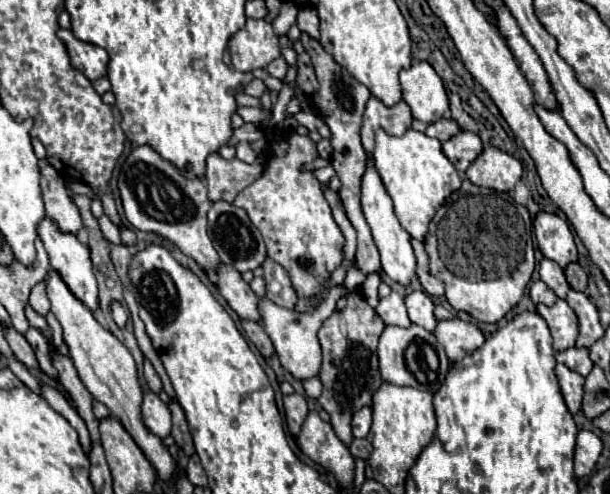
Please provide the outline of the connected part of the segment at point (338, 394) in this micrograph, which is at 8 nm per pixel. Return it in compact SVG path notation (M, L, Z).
M352 291L348 295L348 305L344 307L344 311L328 317L318 331L322 345L322 369L318 377L324 383L318 403L330 415L330 423L344 445L350 445L354 439L352 415L362 407L370 407L374 391L378 391L378 387L382 385L380 371L376 369L376 347L382 331L384 321L376 315L374 309L370 309L360 291Z

